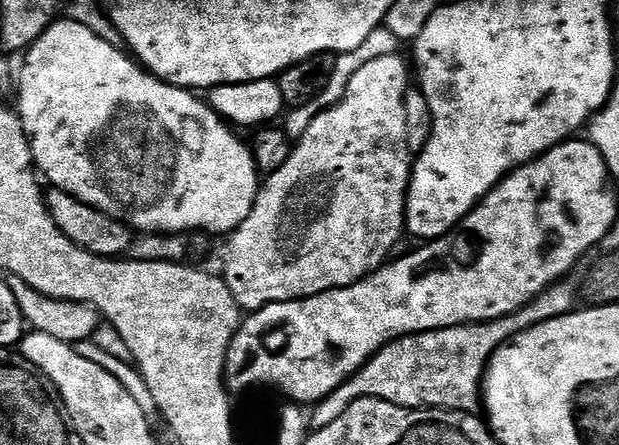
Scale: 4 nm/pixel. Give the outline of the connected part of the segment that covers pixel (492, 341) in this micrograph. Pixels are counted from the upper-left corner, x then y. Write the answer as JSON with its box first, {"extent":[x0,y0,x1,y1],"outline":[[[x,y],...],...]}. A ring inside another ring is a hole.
{"extent":[311,275,582,427],"outline":[[[570,275],[553,283],[522,310],[501,319],[448,327],[444,331],[423,331],[387,343],[368,360],[363,369],[355,371],[342,386],[334,389],[334,393],[311,408],[311,426],[325,427],[330,425],[330,421],[338,421],[338,417],[342,417],[342,413],[346,413],[346,409],[350,409],[350,405],[362,397],[390,401],[399,407],[477,414],[482,407],[484,372],[488,369],[493,353],[518,333],[575,310],[582,285],[573,277]]]}

